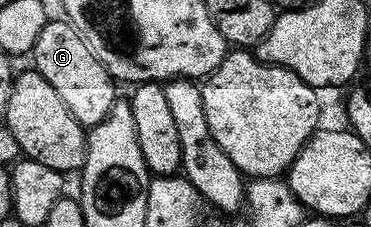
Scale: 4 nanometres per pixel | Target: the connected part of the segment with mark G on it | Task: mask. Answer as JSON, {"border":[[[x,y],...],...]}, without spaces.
{"border":[[[48,20],[45,28],[41,28],[41,36],[37,36],[37,44],[33,51],[33,69],[53,88],[57,88],[57,96],[65,103],[65,108],[73,112],[73,120],[77,120],[85,128],[101,124],[109,112],[109,108],[117,100],[115,87],[117,82],[111,77],[110,72],[103,67],[97,58],[81,40],[81,36],[71,27],[66,20]]]}

